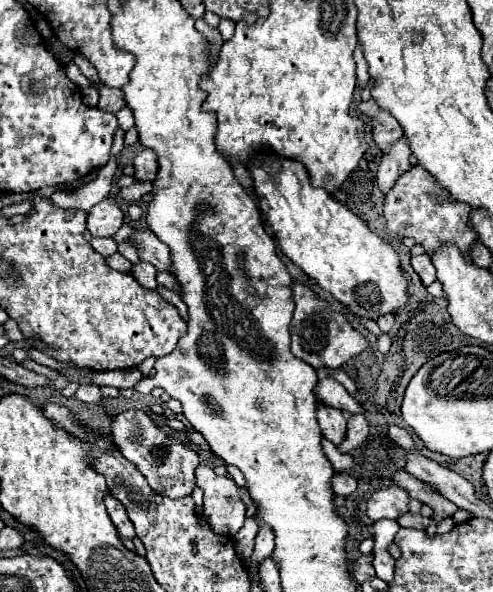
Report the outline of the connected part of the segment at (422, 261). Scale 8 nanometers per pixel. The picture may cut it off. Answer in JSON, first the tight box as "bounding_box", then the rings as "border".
{"bounding_box":[412,254,436,286],"border":[[[428,254],[412,256],[412,268],[418,272],[418,276],[422,278],[422,284],[424,286],[430,286],[436,280],[436,268],[432,266]]]}

